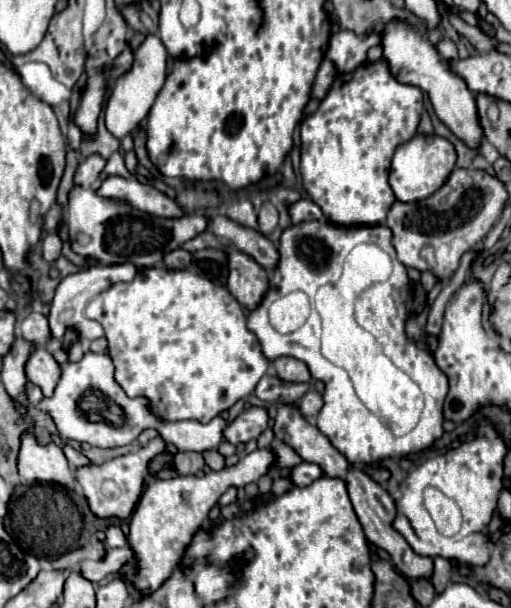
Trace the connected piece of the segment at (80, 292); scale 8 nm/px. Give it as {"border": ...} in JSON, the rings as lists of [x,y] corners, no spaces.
{"border":[[[122,263],[122,265],[102,265],[102,267],[90,267],[90,269],[82,269],[74,275],[68,275],[60,281],[60,285],[56,287],[56,295],[54,295],[54,301],[52,301],[52,307],[50,307],[50,315],[48,315],[48,321],[50,321],[50,329],[52,329],[52,335],[56,339],[62,339],[64,337],[64,331],[68,327],[74,327],[80,331],[80,337],[82,339],[98,339],[104,335],[104,329],[98,321],[94,319],[88,319],[86,317],[86,305],[90,303],[90,299],[94,299],[98,293],[104,293],[106,289],[110,289],[110,285],[118,283],[118,281],[132,281],[134,275],[138,273],[138,267],[136,265],[130,265],[130,263]]]}

